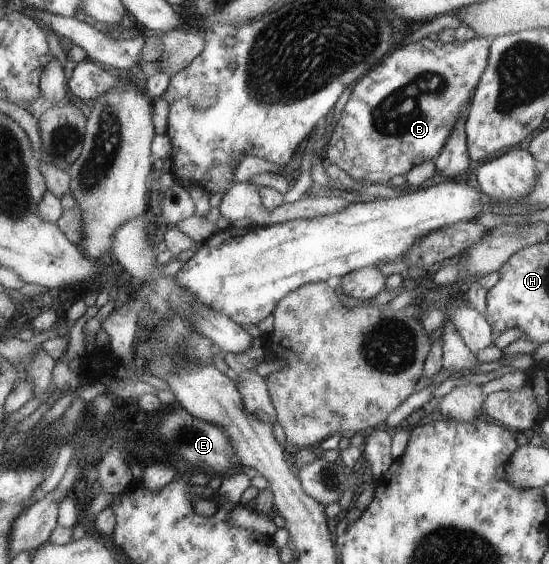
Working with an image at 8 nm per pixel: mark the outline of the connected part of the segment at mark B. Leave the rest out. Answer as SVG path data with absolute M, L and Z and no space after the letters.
M476 35L471 40L449 44L424 38L418 43L393 48L376 69L363 75L351 91L325 149L327 164L336 164L356 181L388 186L396 175L408 175L417 165L441 155L461 116L469 109L473 93L489 67L493 37Z

